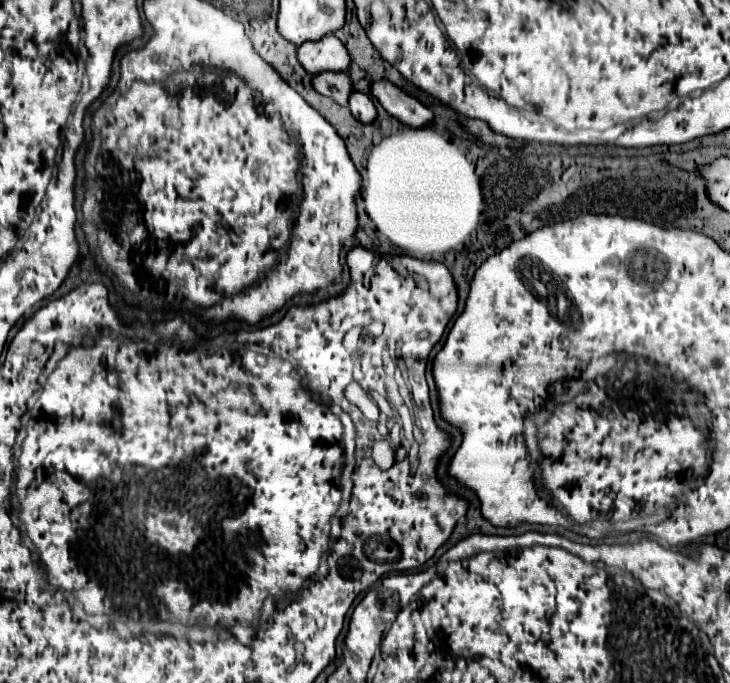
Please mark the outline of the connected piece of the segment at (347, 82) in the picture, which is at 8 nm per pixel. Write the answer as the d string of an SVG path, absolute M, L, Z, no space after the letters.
M322 72L320 76L312 78L314 90L320 92L322 96L332 98L340 106L348 106L348 98L354 92L352 90L352 80L348 74L338 74L338 72Z

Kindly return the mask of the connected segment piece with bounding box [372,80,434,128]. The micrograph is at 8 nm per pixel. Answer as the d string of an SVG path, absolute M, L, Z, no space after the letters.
M386 80L374 82L372 94L380 100L380 104L384 106L384 110L390 116L398 118L400 122L408 124L410 128L422 128L434 120L432 110L428 110L416 98L408 96L406 92L402 92L400 88L396 88L394 84L390 84Z

